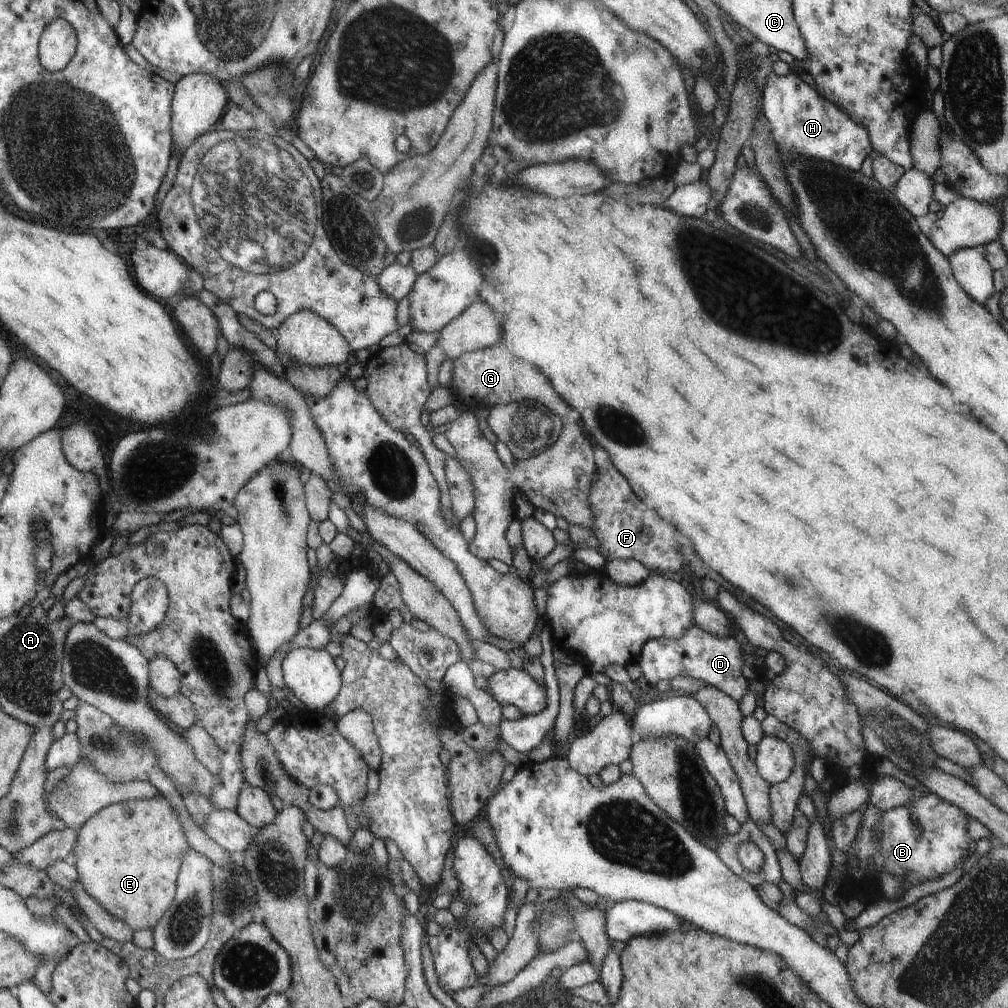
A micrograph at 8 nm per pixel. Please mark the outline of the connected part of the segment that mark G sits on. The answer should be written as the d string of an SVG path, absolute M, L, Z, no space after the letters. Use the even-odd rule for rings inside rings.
M502 342L462 353L453 363L454 373L450 388L454 390L454 400L462 402L468 408L467 411L475 412L475 409L482 407L491 409L530 399L548 406L558 417L566 416L570 412L570 406L554 392L548 378L536 366L522 362L522 358L509 351Z

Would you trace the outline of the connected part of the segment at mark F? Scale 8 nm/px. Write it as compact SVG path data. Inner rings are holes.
M606 464L604 468L597 468L596 480L589 494L589 503L593 512L594 522L592 530L600 541L599 552L606 561L614 559L634 559L641 562L649 570L662 572L683 572L684 557L678 552L678 544L672 538L676 530L674 524L667 519L662 520L659 512L650 510L647 503L642 504L640 495L632 492L631 483L626 482L618 468Z

